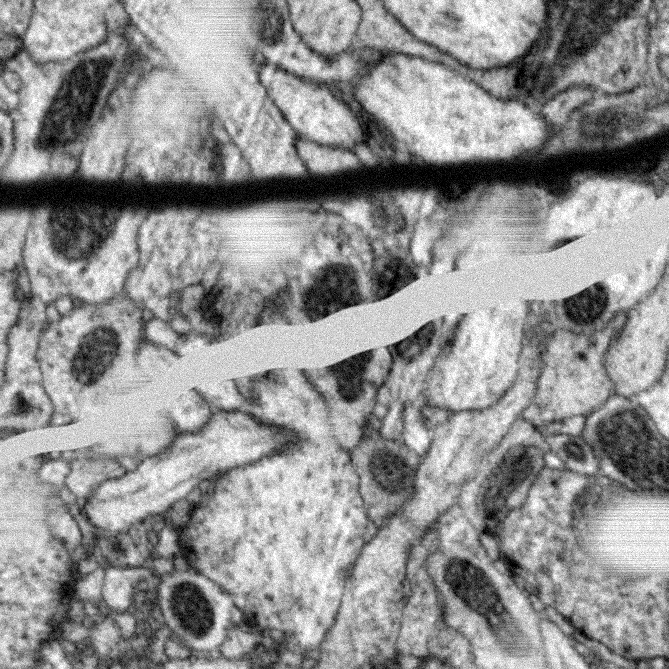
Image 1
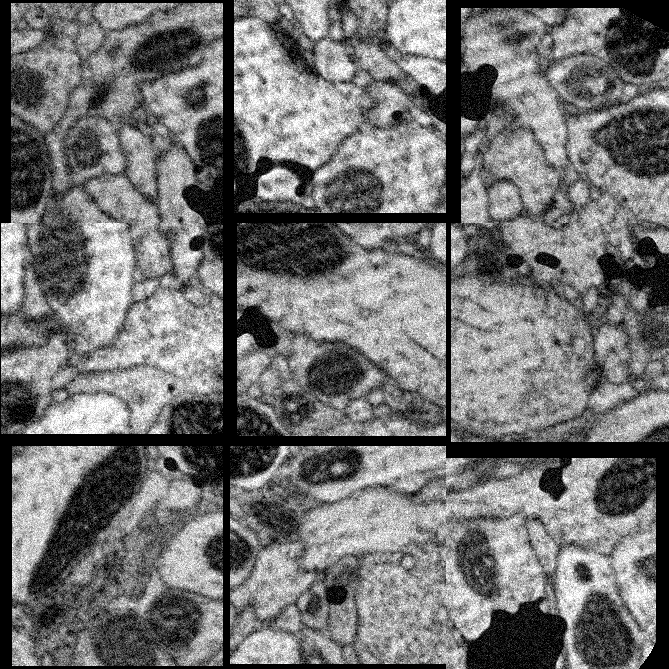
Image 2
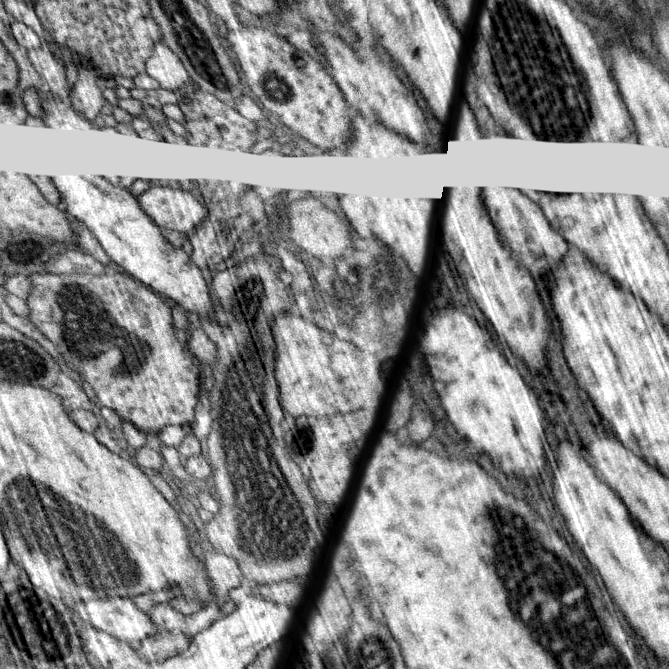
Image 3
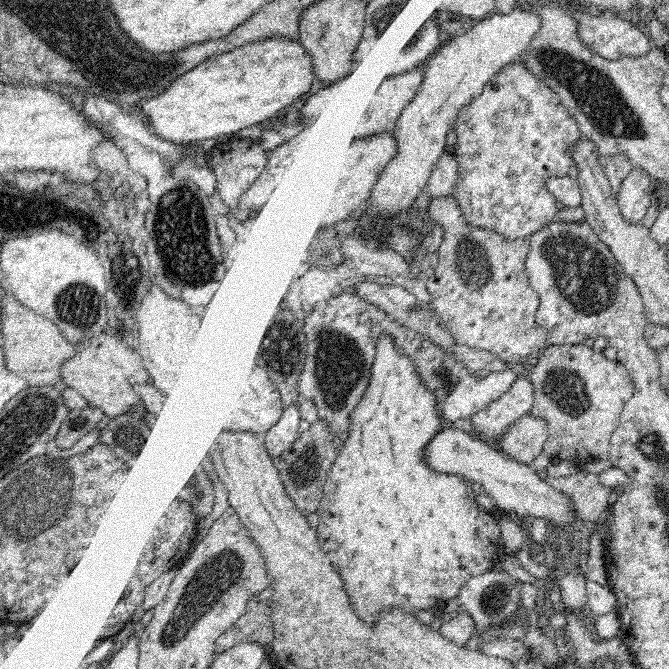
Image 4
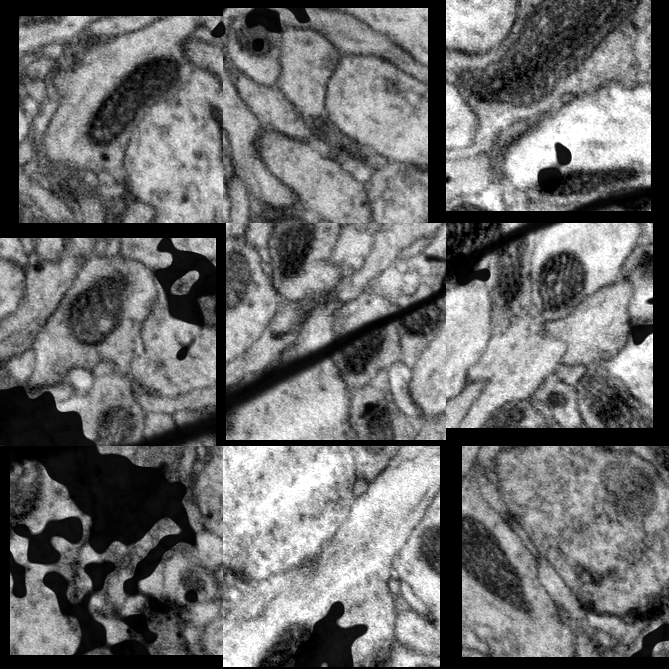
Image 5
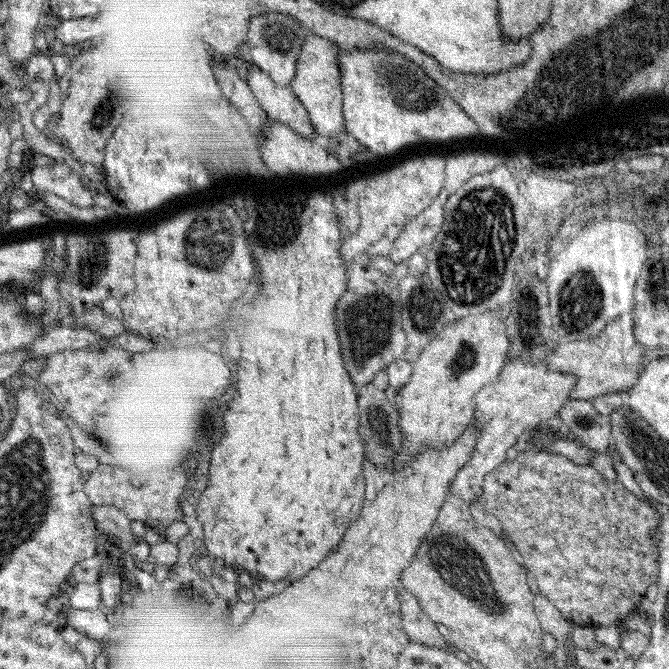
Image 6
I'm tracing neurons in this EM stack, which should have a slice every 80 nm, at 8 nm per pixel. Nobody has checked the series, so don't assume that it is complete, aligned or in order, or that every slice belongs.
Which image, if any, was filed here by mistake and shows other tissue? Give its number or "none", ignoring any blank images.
3

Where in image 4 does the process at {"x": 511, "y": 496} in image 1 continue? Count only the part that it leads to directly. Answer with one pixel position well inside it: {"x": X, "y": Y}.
{"x": 127, "y": 436}

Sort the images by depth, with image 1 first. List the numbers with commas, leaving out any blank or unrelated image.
1, 4, 5, 6, 2

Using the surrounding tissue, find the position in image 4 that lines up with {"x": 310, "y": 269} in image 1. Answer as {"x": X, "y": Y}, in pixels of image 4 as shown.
{"x": 368, "y": 340}

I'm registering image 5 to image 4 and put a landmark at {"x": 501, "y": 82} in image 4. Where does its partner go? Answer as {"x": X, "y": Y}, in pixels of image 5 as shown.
{"x": 202, "y": 98}

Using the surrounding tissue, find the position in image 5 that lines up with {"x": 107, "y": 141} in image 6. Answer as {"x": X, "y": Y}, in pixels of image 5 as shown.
{"x": 124, "y": 144}

